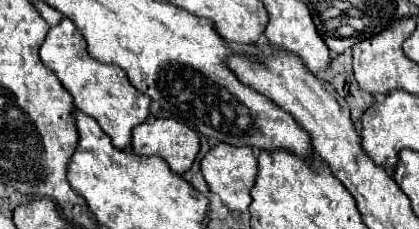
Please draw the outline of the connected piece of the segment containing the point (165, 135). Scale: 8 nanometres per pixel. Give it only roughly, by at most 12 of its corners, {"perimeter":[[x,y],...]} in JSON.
{"perimeter":[[174,118],[134,128],[132,150],[184,174],[200,152],[194,130]]}

